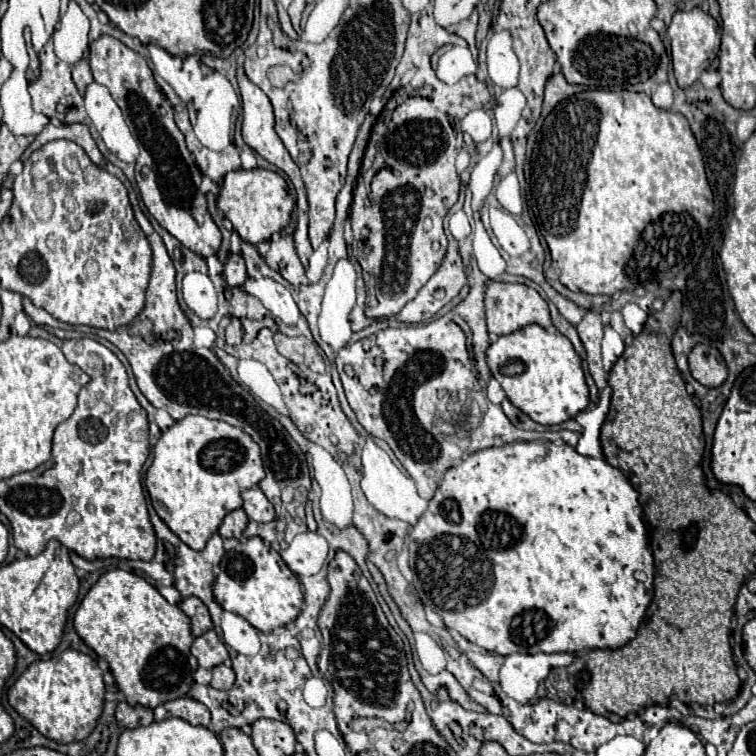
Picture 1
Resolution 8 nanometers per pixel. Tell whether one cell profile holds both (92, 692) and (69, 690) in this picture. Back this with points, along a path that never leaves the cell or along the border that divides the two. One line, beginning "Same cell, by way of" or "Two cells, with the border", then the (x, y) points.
Same cell, by way of (81, 687)

